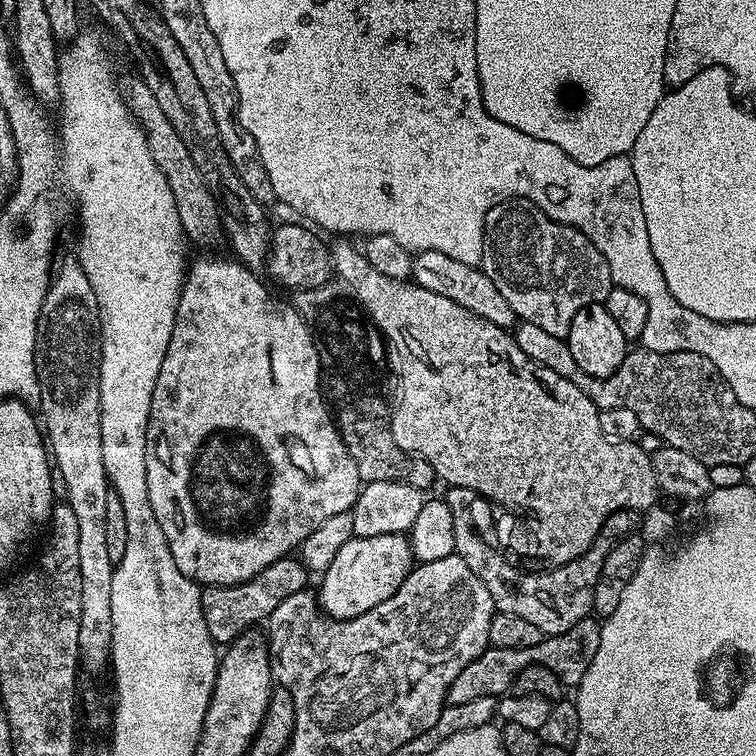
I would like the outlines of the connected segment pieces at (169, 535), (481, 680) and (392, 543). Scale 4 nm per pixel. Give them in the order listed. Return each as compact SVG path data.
M229 258L229 260L196 260L193 264L191 261L187 265L184 284L180 287L180 301L176 311L174 334L170 334L170 346L166 346L166 358L162 358L162 370L158 370L158 382L154 386L152 405L150 406L150 418L146 430L146 490L150 490L150 508L154 510L154 518L158 518L158 526L162 526L162 534L166 534L168 549L170 554L174 554L174 562L178 562L178 570L182 570L182 574L186 574L186 578L196 581L201 586L241 584L243 580L254 578L259 572L266 570L266 566L291 557L299 549L301 542L310 538L310 534L314 534L314 530L318 530L318 526L322 522L326 522L326 518L334 518L334 514L351 512L356 505L356 499L362 487L354 459L351 458L343 438L340 437L336 421L330 411L330 405L324 395L324 389L320 382L320 359L318 358L318 350L312 337L312 331L306 326L304 319L296 313L295 307L291 303L283 304L282 301L275 300L268 293L267 286L256 276L259 275L253 269L248 268L235 258Z
M585 618L574 622L570 630L566 630L557 636L545 636L538 646L530 646L526 650L502 650L489 646L485 652L478 654L466 670L458 673L458 678L450 682L448 687L448 704L473 701L474 698L491 697L497 698L505 695L511 689L514 678L526 670L526 666L537 664L546 666L546 670L554 670L554 674L565 686L579 685L581 678L588 675L590 662L596 660L598 646L602 643L602 624L599 619Z
M403 533L374 538L353 536L319 577L318 603L324 615L333 620L353 620L392 597L413 566L412 551Z

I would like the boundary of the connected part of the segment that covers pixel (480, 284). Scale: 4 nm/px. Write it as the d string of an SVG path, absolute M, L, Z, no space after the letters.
M438 250L416 252L412 257L411 279L426 290L434 290L434 294L442 294L442 298L450 298L450 302L458 302L466 310L494 322L500 328L515 329L518 317L510 310L510 302L502 298L494 282L485 274L483 268L475 264L458 262L450 258L450 254L442 254Z

